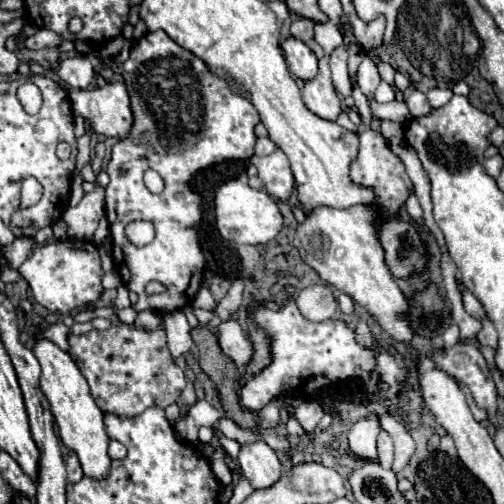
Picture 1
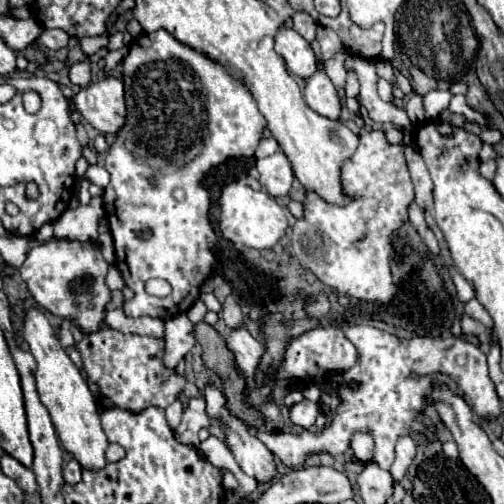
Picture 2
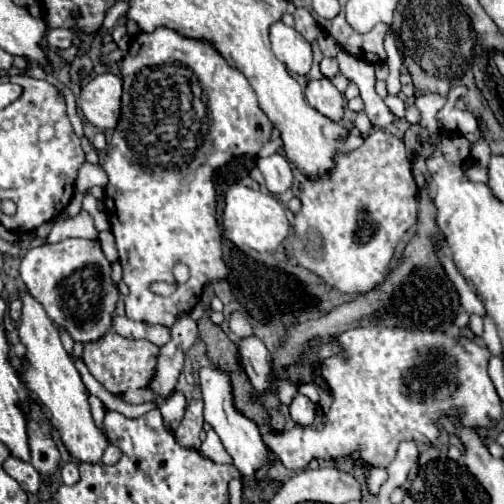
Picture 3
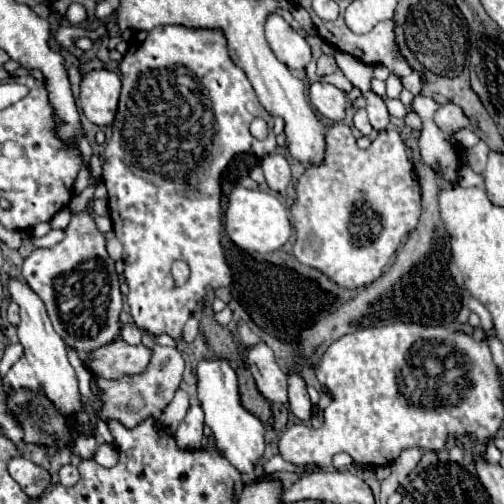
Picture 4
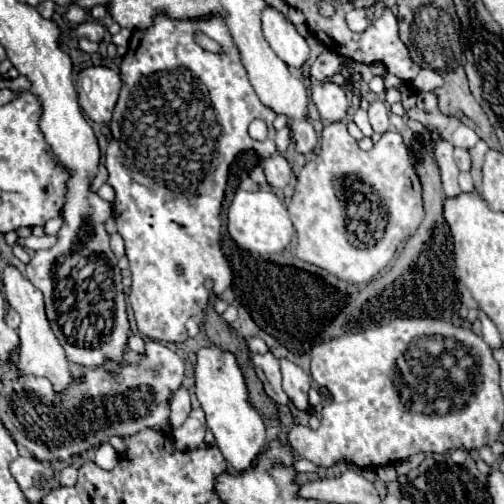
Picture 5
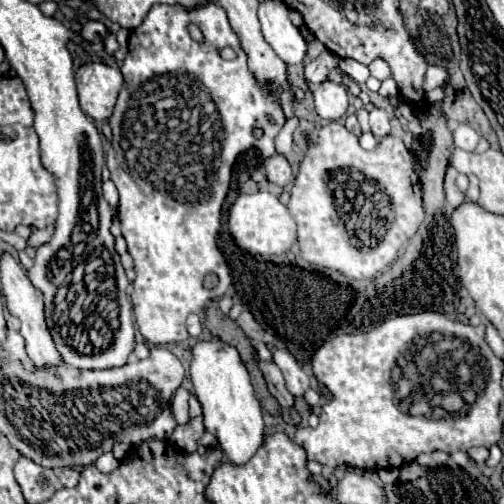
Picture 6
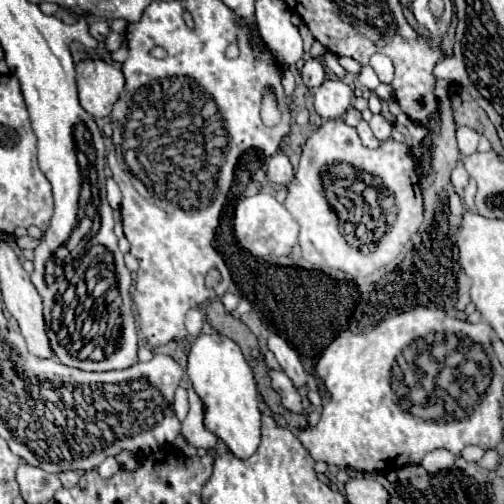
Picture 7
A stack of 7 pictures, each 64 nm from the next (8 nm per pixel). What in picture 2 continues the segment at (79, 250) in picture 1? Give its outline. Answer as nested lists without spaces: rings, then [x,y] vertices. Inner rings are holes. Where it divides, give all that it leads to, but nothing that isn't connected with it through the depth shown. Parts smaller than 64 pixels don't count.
[[[48,240],[34,246],[20,266],[20,276],[24,276],[34,300],[54,316],[70,320],[84,334],[100,330],[104,322],[106,304],[110,302],[106,274],[108,262],[102,258],[98,244],[90,246],[78,240]]]

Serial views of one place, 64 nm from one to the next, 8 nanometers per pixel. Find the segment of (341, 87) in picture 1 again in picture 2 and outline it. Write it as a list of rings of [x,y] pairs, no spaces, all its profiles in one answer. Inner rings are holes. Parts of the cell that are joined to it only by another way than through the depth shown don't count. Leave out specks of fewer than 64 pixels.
[[[344,52],[334,54],[330,60],[324,62],[324,72],[328,74],[328,78],[334,82],[334,86],[338,90],[344,90],[344,82],[346,82],[346,70],[344,70]]]

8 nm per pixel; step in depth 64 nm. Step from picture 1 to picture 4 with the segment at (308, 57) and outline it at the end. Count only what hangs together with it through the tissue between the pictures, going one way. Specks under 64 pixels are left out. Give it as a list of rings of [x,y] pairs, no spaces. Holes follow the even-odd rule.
[[[270,14],[264,30],[268,44],[280,62],[284,62],[290,70],[306,68],[310,62],[310,46],[282,16]]]

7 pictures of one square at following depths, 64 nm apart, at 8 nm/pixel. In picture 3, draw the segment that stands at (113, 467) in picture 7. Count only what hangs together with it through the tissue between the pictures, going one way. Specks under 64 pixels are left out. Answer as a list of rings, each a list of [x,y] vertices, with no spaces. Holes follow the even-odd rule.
[[[108,444],[108,448],[102,454],[102,464],[108,464],[108,466],[110,464],[116,464],[120,460],[120,456],[122,456],[122,450],[116,448],[114,444]]]

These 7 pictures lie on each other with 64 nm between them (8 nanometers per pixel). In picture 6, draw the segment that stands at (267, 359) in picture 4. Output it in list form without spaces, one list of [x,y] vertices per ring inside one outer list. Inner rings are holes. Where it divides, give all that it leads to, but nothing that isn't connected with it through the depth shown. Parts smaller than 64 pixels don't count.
[[[260,362],[260,370],[262,370],[264,378],[266,378],[268,390],[278,398],[278,402],[282,406],[294,406],[294,396],[288,392],[280,368],[274,362]]]

